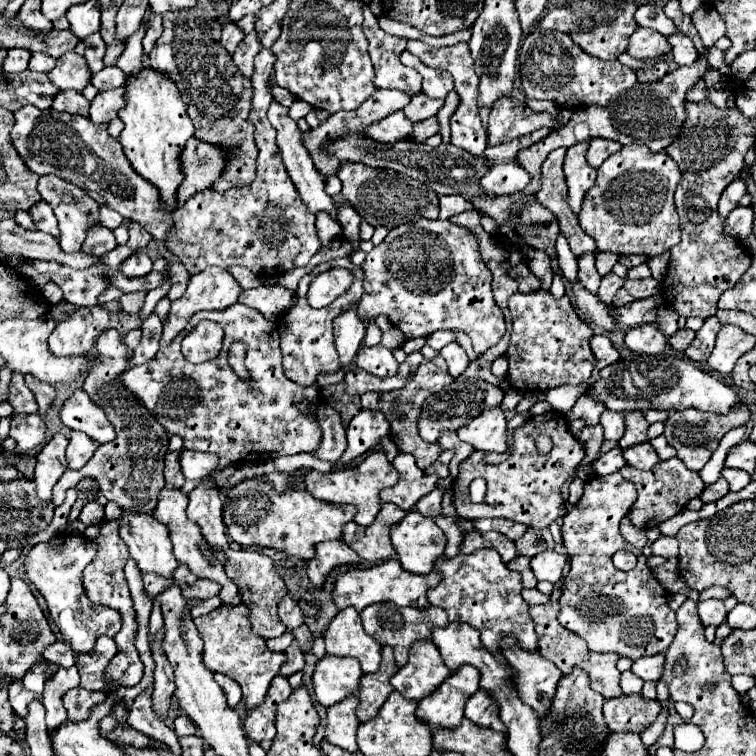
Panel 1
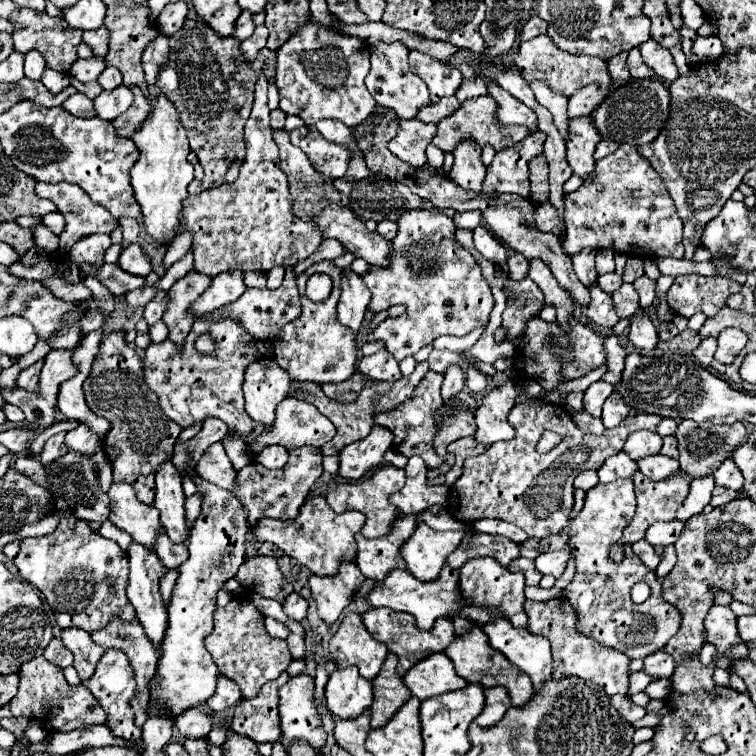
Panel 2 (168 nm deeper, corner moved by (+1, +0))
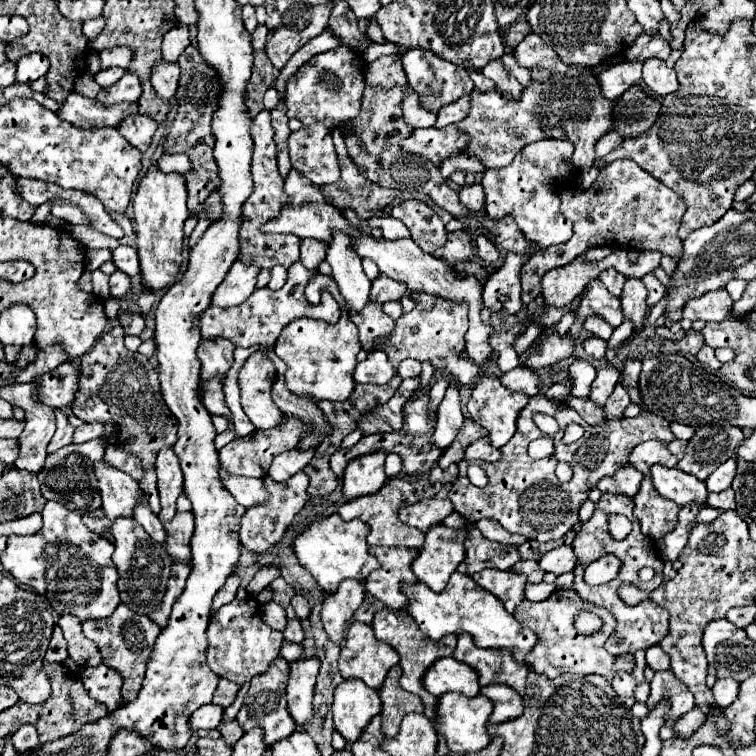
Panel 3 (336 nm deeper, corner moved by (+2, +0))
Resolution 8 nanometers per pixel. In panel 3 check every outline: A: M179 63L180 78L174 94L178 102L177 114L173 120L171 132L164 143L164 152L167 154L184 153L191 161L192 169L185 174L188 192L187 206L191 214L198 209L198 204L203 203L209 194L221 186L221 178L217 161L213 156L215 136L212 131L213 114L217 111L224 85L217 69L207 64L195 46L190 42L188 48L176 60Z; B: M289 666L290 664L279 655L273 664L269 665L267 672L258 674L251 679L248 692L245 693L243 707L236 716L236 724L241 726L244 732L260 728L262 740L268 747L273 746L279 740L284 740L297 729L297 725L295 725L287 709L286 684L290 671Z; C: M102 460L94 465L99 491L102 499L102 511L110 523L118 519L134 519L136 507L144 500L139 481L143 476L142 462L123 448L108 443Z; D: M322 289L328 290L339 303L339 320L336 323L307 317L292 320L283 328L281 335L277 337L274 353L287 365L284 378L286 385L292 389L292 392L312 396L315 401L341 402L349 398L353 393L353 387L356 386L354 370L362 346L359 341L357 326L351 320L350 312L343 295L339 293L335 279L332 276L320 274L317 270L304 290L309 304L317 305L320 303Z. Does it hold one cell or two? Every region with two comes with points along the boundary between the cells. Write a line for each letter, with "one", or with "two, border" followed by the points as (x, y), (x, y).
A: one
B: one
C: two, border (103, 459), (110, 466), (128, 473), (138, 481)
D: one

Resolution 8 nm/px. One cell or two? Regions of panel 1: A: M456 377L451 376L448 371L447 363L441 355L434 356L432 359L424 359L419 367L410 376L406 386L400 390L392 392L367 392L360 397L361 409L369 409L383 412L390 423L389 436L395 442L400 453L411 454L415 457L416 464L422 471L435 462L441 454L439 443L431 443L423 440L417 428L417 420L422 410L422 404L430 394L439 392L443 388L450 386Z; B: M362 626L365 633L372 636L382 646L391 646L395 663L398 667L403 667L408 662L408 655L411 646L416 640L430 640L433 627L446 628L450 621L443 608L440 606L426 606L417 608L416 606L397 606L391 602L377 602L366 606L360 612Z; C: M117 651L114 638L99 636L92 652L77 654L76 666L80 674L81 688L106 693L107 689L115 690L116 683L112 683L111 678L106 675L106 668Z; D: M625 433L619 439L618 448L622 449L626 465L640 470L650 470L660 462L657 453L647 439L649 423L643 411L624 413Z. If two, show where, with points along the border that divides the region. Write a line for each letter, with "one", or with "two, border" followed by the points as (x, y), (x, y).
A: one
B: one
C: one
D: two, border (648, 441), (634, 443), (628, 447), (621, 448)

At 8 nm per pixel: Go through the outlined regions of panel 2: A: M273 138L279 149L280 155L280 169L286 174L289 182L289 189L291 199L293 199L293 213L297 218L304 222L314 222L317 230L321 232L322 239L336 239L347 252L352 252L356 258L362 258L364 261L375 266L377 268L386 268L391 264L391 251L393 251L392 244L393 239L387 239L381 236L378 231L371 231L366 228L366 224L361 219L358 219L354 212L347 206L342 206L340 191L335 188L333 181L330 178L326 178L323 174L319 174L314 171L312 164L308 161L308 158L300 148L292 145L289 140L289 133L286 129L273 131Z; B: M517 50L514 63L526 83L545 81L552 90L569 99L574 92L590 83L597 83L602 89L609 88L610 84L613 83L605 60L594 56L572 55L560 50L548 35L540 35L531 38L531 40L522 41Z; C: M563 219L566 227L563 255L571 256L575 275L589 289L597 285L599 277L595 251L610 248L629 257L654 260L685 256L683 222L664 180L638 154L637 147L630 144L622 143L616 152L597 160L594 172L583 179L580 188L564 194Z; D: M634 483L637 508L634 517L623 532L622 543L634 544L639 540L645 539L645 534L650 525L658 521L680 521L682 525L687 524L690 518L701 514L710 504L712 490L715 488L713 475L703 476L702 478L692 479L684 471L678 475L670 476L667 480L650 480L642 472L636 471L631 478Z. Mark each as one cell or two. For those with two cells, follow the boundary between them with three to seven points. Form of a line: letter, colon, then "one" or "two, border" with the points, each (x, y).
A: one
B: one
C: two, border (594, 251), (588, 247), (581, 249), (571, 256)
D: two, border (693, 479), (689, 483), (688, 492), (681, 506), (675, 512), (675, 519)

